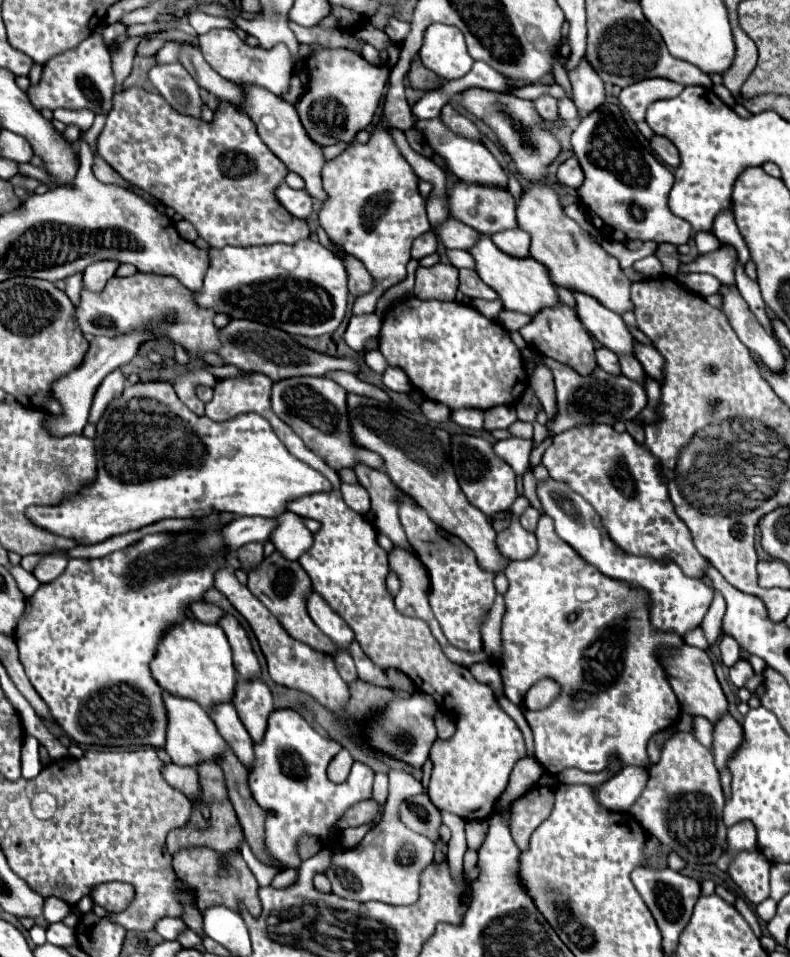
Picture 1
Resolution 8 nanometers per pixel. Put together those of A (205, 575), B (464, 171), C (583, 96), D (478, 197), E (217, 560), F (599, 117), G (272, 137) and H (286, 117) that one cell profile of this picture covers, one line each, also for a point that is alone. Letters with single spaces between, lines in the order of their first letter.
A E
B
C
D
F
G H

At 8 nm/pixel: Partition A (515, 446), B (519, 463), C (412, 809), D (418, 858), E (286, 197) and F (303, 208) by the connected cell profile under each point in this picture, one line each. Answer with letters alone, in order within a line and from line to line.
A B
C
D
E F

